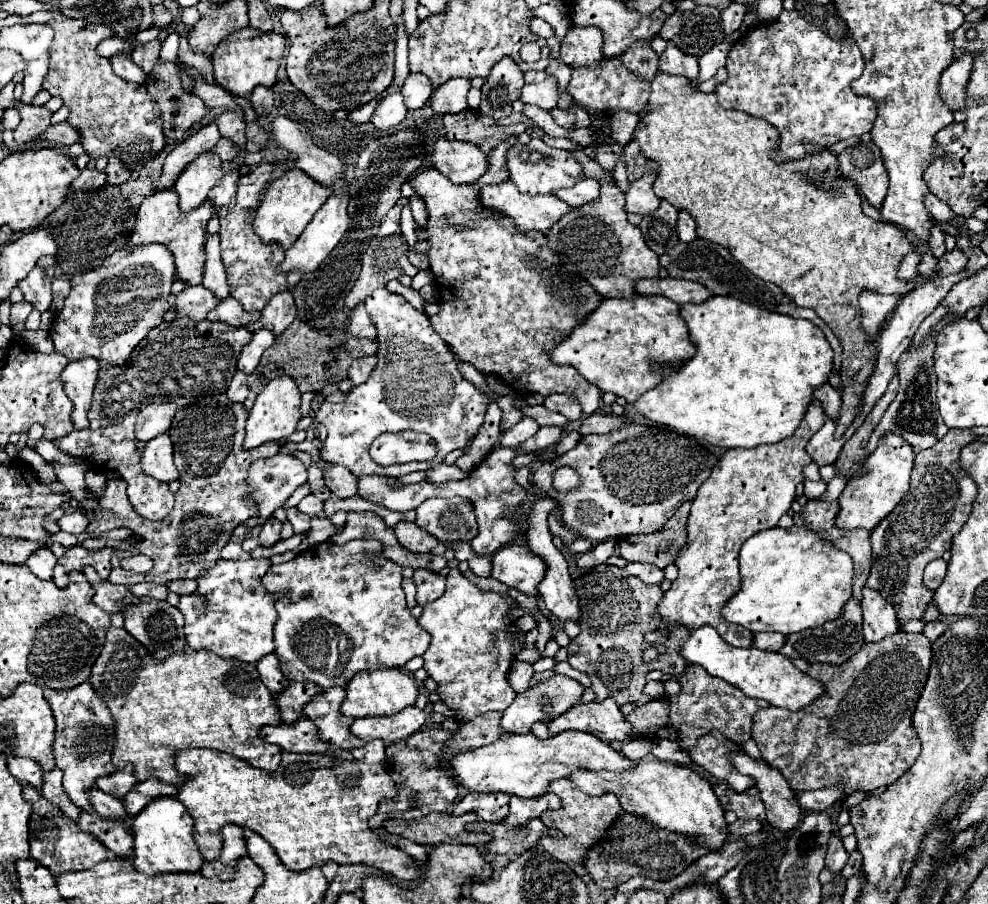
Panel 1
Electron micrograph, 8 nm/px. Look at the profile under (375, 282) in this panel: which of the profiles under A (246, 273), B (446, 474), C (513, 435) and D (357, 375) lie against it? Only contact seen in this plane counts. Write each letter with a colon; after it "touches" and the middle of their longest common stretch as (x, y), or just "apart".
A: apart
B: apart
C: apart
D: apart

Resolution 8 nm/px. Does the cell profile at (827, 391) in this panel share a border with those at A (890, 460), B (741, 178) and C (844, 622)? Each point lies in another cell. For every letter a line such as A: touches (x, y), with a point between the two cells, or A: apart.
A: apart
B: touches (840, 406)
C: apart

